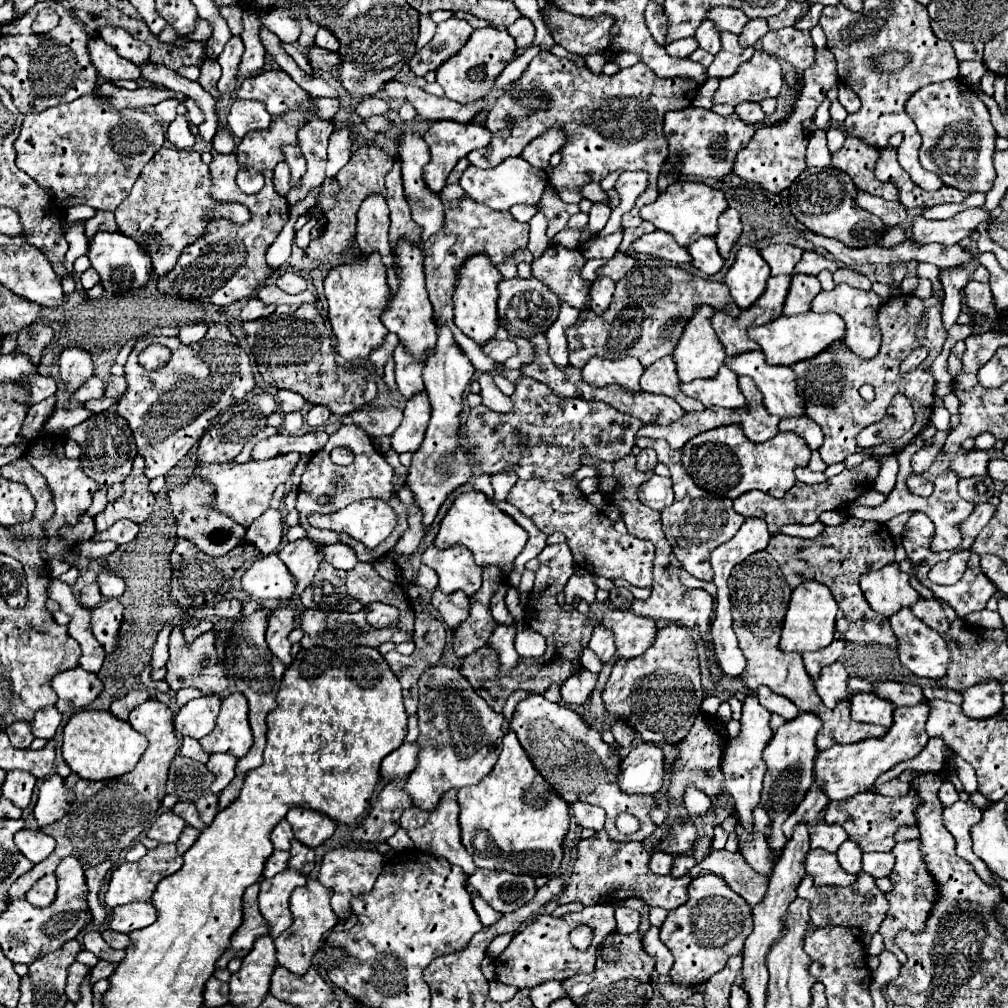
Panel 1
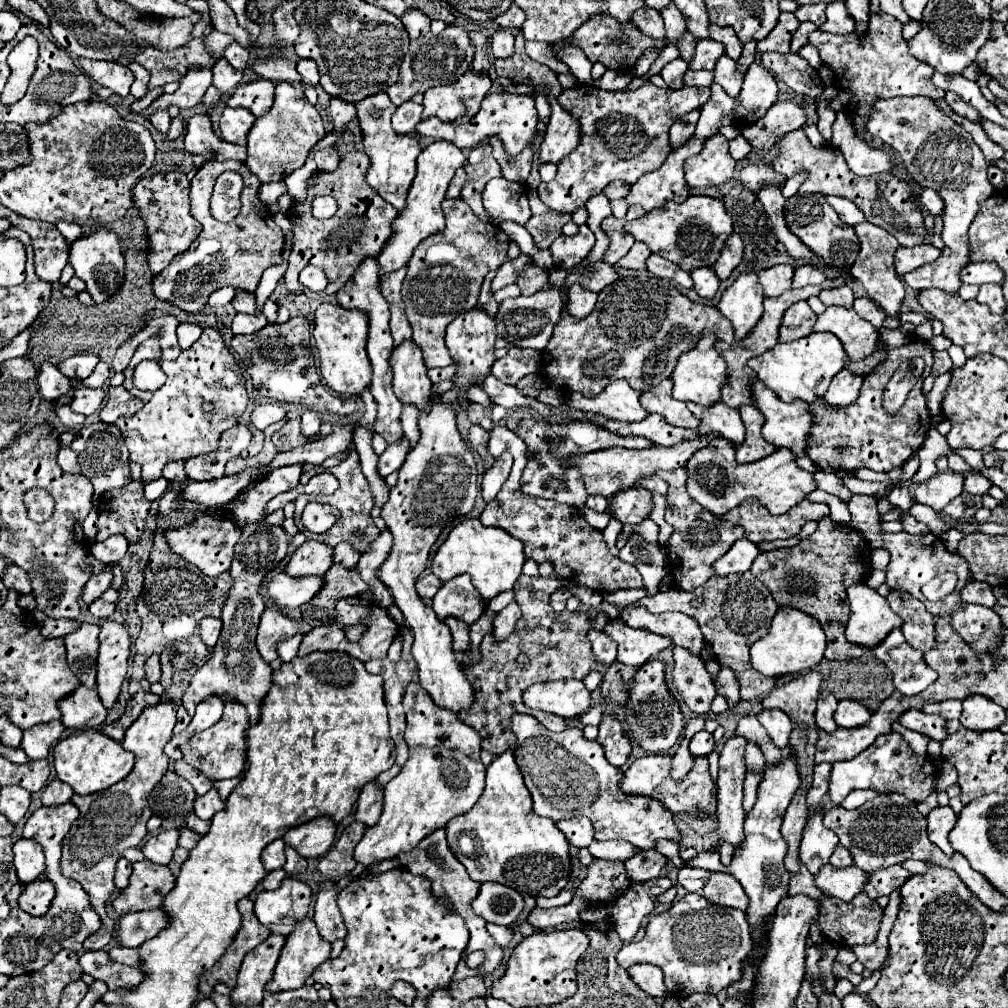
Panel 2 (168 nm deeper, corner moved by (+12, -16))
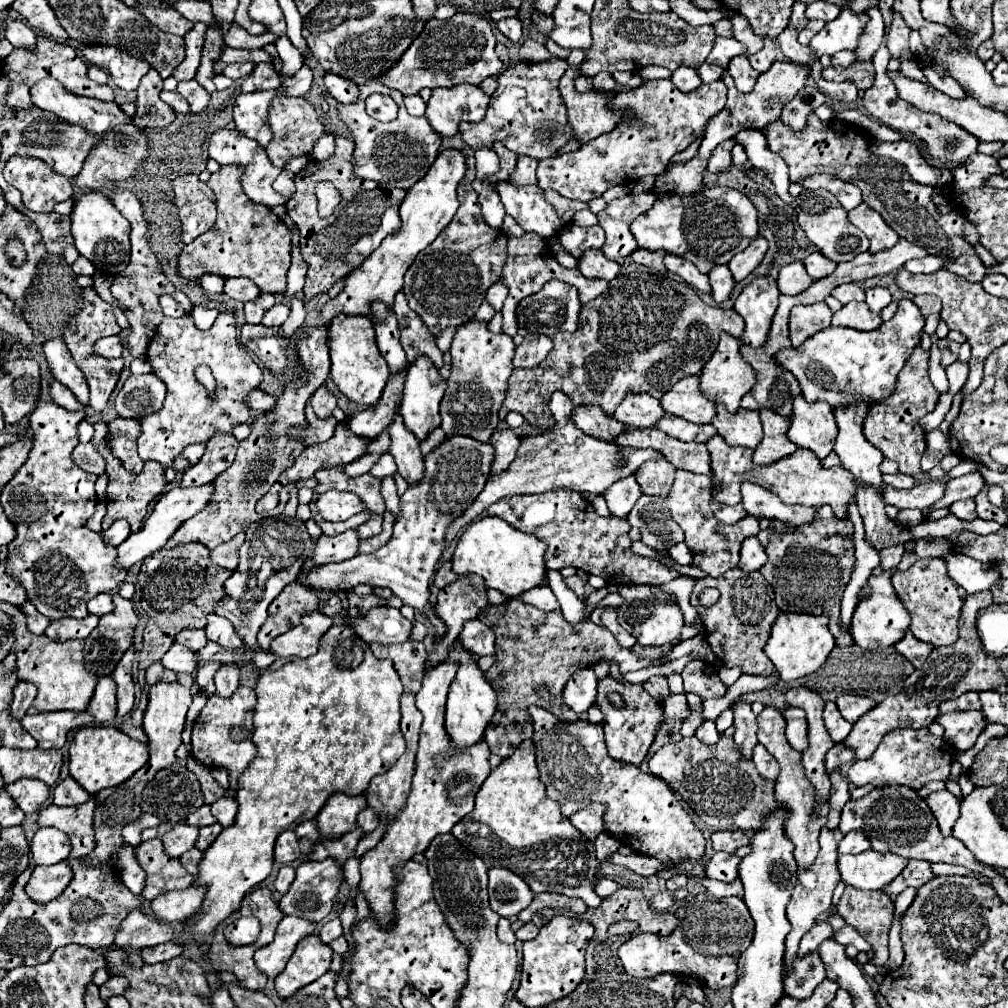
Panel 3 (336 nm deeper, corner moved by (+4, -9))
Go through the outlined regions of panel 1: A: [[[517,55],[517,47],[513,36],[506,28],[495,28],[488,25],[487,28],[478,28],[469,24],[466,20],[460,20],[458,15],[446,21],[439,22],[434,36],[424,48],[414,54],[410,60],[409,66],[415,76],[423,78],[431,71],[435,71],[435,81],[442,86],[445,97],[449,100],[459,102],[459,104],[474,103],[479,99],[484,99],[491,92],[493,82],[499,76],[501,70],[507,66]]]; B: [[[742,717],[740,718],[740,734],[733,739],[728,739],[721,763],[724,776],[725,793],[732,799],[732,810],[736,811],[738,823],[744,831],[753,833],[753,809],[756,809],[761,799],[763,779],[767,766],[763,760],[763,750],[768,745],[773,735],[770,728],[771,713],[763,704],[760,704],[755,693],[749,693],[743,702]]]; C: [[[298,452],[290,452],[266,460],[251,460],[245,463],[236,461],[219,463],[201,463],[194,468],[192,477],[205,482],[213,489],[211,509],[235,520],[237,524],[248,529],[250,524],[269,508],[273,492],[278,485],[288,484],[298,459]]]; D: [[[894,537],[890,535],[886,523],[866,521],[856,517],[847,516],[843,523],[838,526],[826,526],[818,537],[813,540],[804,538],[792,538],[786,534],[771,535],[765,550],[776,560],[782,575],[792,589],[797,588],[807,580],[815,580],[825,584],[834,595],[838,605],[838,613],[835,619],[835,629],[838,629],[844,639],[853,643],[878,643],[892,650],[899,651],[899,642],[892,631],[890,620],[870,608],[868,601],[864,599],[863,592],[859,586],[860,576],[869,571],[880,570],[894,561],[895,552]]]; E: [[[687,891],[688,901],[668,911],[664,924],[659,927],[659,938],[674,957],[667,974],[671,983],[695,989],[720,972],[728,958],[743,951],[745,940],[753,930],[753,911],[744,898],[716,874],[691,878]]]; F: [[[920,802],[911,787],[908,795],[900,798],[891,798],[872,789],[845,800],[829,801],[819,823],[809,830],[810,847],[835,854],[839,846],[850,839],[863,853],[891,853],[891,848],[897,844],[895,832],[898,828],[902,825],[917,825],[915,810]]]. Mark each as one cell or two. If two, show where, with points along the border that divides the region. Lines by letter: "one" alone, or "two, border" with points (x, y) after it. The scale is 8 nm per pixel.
A: two, border (474, 29), (459, 50), (434, 70)
B: one
C: one
D: one
E: one
F: two, border (821, 818), (826, 823), (837, 823), (845, 831), (848, 838)

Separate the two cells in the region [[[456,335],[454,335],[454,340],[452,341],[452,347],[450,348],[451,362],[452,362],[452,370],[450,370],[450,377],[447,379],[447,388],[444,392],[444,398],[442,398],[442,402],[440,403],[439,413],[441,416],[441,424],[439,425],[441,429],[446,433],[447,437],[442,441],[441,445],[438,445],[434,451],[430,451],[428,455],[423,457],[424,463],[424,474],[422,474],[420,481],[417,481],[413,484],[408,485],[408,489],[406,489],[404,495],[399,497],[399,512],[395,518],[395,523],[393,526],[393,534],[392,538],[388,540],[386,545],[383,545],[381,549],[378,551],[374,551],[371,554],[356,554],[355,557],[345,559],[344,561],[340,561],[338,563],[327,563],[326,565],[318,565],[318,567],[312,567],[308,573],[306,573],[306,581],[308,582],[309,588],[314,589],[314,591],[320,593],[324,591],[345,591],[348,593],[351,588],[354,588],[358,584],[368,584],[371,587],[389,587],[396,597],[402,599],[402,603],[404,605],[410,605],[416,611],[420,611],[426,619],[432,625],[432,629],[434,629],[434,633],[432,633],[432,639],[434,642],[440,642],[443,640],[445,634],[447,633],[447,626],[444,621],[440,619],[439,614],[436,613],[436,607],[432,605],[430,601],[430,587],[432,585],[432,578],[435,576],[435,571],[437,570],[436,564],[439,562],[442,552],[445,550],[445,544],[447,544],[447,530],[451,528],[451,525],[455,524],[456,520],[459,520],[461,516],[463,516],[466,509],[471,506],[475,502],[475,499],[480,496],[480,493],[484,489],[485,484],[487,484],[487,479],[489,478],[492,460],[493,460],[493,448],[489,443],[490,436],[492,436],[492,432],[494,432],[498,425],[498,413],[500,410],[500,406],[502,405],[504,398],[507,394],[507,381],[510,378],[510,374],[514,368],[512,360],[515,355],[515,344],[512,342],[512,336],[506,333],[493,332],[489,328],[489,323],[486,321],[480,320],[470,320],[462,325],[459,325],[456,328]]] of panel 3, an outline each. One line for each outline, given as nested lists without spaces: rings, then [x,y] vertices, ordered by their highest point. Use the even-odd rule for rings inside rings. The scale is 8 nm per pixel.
[[[470,320],[456,328],[450,348],[452,370],[440,403],[441,429],[448,434],[457,431],[482,443],[489,443],[498,425],[498,413],[507,394],[507,381],[514,368],[515,344],[512,336],[493,332],[489,323]]]
[[[457,431],[448,434],[441,445],[423,457],[424,474],[422,474],[420,481],[409,484],[404,495],[399,497],[399,512],[395,518],[392,538],[388,540],[388,543],[371,554],[356,554],[355,557],[338,563],[327,563],[326,565],[312,567],[306,573],[309,588],[318,593],[324,591],[345,591],[348,593],[351,588],[358,584],[368,584],[373,588],[389,587],[396,597],[402,599],[404,605],[410,605],[428,619],[432,629],[434,629],[434,633],[432,633],[434,642],[438,643],[443,640],[447,633],[447,626],[440,619],[439,614],[436,613],[436,607],[430,601],[432,578],[437,570],[438,559],[445,550],[445,544],[448,543],[448,528],[451,528],[451,525],[455,524],[455,521],[459,520],[466,509],[480,496],[489,478],[492,460],[493,448],[490,443],[482,443],[482,441],[477,441],[472,437],[459,434]]]

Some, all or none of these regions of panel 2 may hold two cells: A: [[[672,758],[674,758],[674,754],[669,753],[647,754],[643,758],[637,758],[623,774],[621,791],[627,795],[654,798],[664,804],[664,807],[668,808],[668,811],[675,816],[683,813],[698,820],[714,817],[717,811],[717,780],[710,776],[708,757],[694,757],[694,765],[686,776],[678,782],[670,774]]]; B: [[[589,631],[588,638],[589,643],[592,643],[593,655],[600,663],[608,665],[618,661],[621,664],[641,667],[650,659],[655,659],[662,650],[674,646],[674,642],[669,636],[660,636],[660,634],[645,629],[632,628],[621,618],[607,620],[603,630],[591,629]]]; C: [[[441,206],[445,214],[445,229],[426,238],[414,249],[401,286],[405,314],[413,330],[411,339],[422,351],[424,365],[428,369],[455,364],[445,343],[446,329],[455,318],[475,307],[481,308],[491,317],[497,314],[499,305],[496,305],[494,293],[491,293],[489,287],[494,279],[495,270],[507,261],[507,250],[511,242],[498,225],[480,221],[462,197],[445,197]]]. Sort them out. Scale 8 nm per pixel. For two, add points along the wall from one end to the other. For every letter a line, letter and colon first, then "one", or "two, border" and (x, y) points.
A: one
B: two, border (602, 630), (616, 643), (616, 660)
C: two, border (494, 271), (492, 270), (483, 279), (476, 306)

